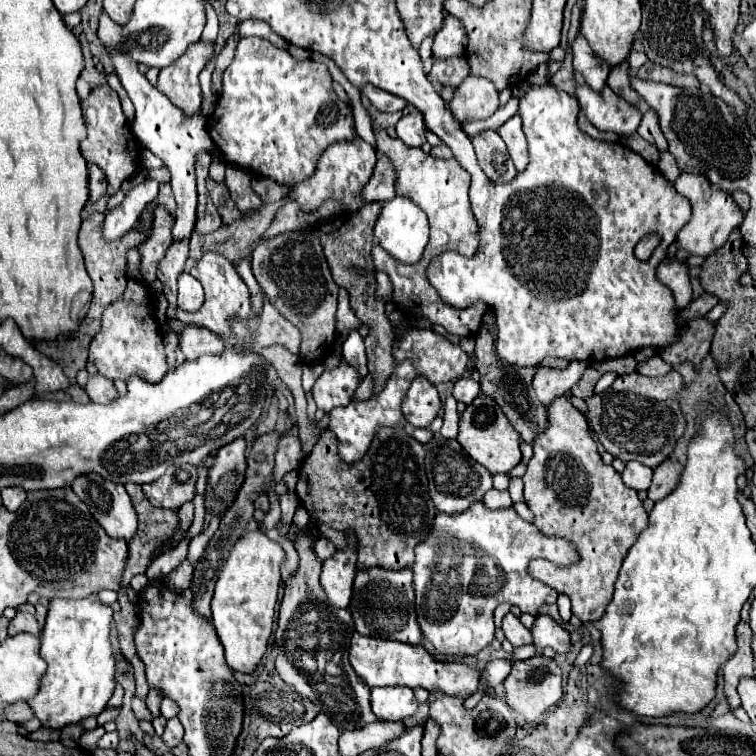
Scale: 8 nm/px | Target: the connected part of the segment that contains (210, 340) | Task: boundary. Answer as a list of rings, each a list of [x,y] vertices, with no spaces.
[[[186,325],[186,331],[180,335],[180,349],[186,359],[200,357],[202,353],[218,355],[224,349],[224,341],[210,329],[198,325]]]

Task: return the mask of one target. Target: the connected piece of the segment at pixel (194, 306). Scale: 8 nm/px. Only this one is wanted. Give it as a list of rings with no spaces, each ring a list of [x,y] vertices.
[[[182,273],[178,277],[178,307],[184,311],[198,311],[202,303],[204,303],[202,285],[190,273]]]

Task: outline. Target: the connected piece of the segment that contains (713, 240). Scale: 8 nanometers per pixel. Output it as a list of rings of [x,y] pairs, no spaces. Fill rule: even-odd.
[[[680,173],[678,179],[674,181],[676,191],[686,197],[692,205],[692,217],[690,221],[682,227],[682,231],[678,231],[676,235],[676,243],[678,249],[688,251],[690,255],[702,255],[706,257],[708,253],[712,253],[716,247],[724,245],[730,231],[736,229],[742,223],[742,211],[740,207],[732,201],[732,197],[728,193],[722,193],[718,189],[714,189],[714,185],[710,185],[706,181],[706,177],[702,175],[690,175],[690,173]]]

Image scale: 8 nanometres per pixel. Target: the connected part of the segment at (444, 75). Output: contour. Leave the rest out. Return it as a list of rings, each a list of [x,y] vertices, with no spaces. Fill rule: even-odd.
[[[464,57],[458,61],[434,61],[428,79],[440,87],[458,87],[468,77],[468,63]]]

